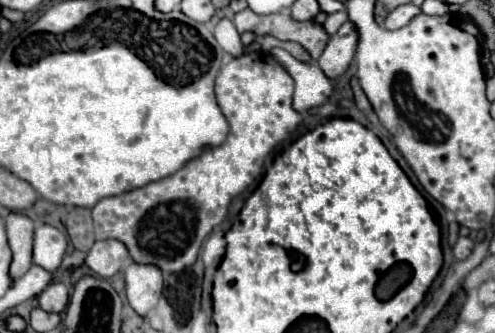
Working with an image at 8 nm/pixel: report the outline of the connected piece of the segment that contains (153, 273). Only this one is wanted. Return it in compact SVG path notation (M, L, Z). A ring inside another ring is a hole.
M129 264L125 270L127 282L127 300L131 308L145 316L151 308L157 306L157 300L163 290L163 274L153 264Z

